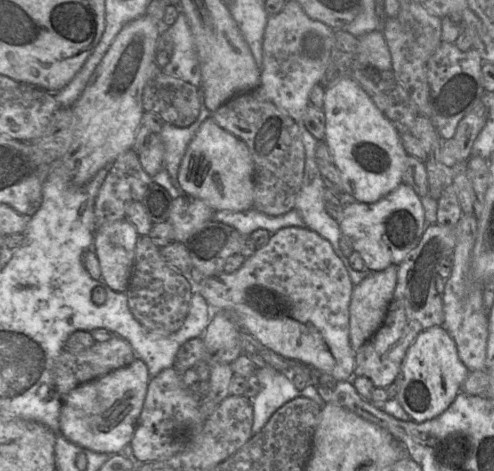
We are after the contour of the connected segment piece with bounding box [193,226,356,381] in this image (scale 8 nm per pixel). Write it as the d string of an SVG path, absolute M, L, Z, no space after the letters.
M288 226L272 234L267 243L245 258L237 271L223 272L194 283L193 292L200 293L212 309L233 316L242 329L240 343L243 353L260 355L266 347L285 358L345 381L354 376L356 354L349 337L353 287L343 262L328 240L307 227Z

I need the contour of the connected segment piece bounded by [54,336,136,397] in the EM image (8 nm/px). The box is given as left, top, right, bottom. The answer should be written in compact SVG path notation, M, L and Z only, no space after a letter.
M115 336L104 342L95 342L89 349L76 354L64 349L58 356L54 366L56 390L61 397L65 397L76 387L123 368L134 359L136 359L135 352L130 343L120 336Z

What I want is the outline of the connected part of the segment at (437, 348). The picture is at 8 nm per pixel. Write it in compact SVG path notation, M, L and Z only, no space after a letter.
M443 325L430 327L418 334L406 352L396 378L398 392L395 398L412 421L422 423L431 420L451 405L469 372L446 328Z

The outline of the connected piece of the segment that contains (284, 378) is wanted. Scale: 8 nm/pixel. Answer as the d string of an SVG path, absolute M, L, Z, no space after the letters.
M266 366L257 368L255 376L260 384L260 391L252 399L254 420L253 435L259 433L273 413L285 403L298 398L309 398L323 407L325 402L316 387L309 383L303 390L298 390L289 378L290 373L277 371Z

